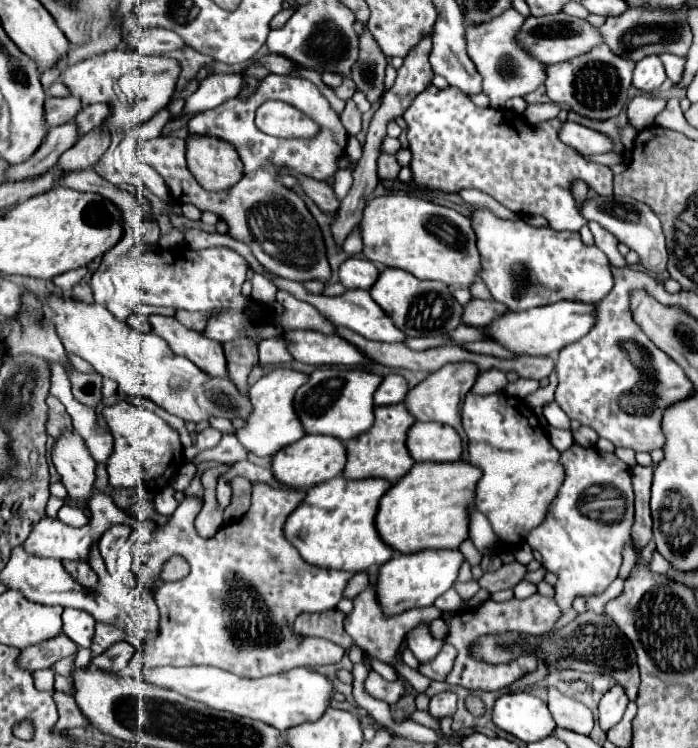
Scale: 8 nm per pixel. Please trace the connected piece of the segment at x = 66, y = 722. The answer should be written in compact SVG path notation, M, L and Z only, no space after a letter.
M54 693L54 701L58 705L58 715L60 715L56 725L54 725L56 731L70 731L70 729L76 729L76 727L90 725L90 721L86 719L86 715L82 715L82 711L78 709L72 695Z

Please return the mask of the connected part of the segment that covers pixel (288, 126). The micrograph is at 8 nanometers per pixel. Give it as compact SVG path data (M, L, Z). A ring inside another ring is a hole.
M266 101L256 111L256 125L274 137L312 137L318 133L318 125L314 125L306 115L300 115L298 109L282 103L282 101Z

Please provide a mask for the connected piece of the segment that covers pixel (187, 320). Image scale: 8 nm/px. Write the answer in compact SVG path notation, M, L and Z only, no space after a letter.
M176 309L174 317L182 325L188 325L190 329L196 329L196 331L202 331L206 327L206 319L208 319L206 313L190 313L190 311L184 311L184 309Z

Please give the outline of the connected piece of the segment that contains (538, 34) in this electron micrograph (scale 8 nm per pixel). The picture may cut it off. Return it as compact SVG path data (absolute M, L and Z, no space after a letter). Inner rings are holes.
M558 13L558 15L546 15L546 17L528 17L522 25L518 41L526 47L526 51L530 51L542 63L552 65L552 63L574 59L574 57L590 51L592 47L602 45L604 37L598 31L598 27L590 25L586 19L570 17L566 13Z

